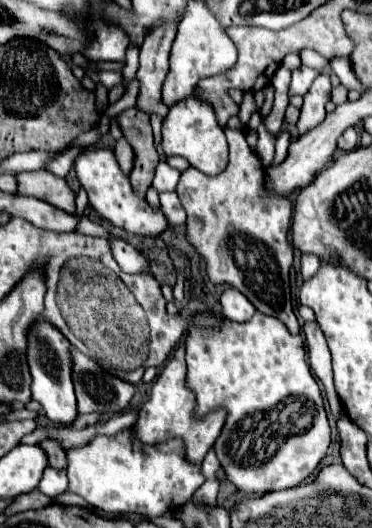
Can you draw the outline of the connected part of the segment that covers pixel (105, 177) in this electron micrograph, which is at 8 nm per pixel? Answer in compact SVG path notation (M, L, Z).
M99 148L99 150L81 152L79 158L75 158L73 166L75 166L77 180L85 188L89 202L93 204L93 208L99 212L101 218L109 220L113 226L119 226L129 234L143 236L143 238L155 238L167 230L169 222L167 222L165 214L161 212L161 208L151 208L145 198L141 198L141 196L137 196L137 192L133 192L129 176L125 176L121 172L121 168L115 160L115 154L111 150Z

